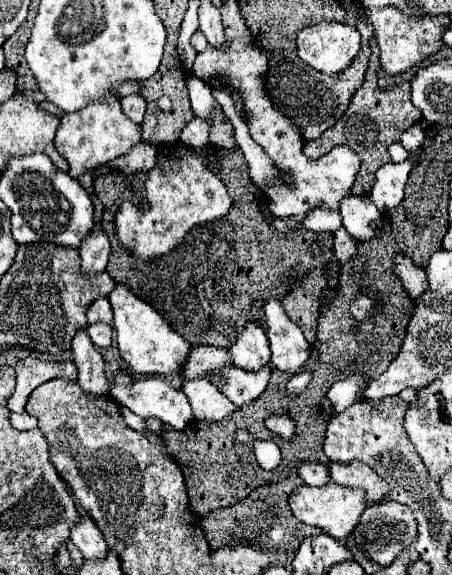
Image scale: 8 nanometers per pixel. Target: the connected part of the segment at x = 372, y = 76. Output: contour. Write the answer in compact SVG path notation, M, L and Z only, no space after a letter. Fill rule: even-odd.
M371 37L369 41L371 45L371 59L369 59L369 69L365 75L365 83L355 91L349 109L345 111L345 115L341 117L341 121L337 121L331 129L327 129L319 139L307 141L303 147L303 153L311 159L319 159L323 157L333 145L347 145L351 147L359 157L361 157L361 169L357 173L357 181L353 187L355 195L369 195L371 187L375 185L375 173L383 163L389 163L389 153L387 147L391 143L397 143L401 133L405 129L409 129L415 121L421 119L421 113L417 111L417 107L413 107L411 99L409 99L409 83L399 83L393 89L381 89L377 85L377 73L381 71L379 65L379 47L377 41Z

